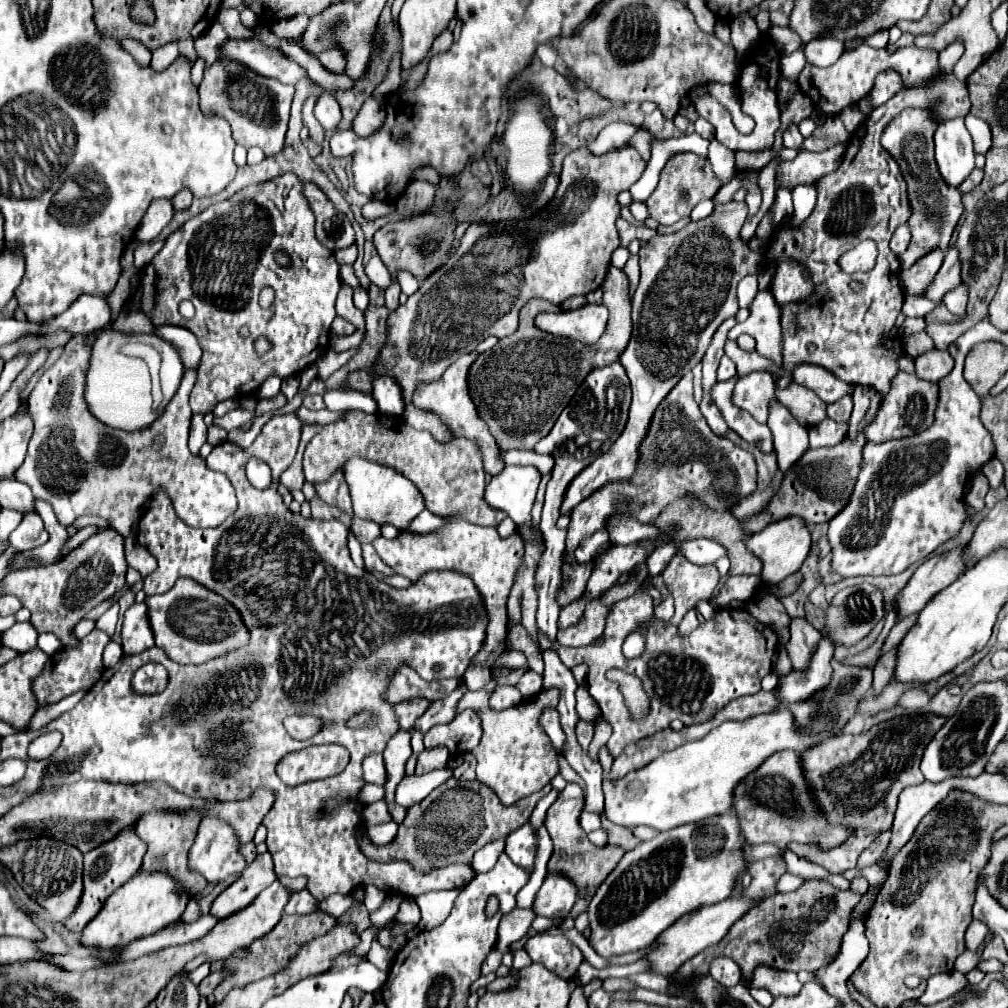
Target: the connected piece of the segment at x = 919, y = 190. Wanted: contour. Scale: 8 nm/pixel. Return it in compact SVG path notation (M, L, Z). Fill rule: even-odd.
M907 108L901 116L889 122L889 128L885 128L881 136L883 148L897 160L901 174L905 176L907 194L911 202L911 218L907 220L911 228L911 244L905 250L905 254L899 258L901 268L911 268L921 256L925 256L925 252L931 252L933 248L947 250L953 228L957 226L957 220L963 214L959 188L949 188L949 184L941 180L937 172L937 164L933 160L935 128L937 124L931 120L929 112L921 108Z

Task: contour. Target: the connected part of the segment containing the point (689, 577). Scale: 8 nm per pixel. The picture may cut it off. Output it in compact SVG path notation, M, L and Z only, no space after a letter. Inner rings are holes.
M673 556L667 564L667 588L677 596L675 620L669 624L677 626L689 608L695 608L701 600L711 600L721 582L719 570L711 566L695 566L683 556Z

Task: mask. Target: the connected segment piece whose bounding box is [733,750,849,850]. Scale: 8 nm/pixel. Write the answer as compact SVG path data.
M781 750L769 756L761 768L753 770L737 788L733 790L733 810L737 812L741 836L751 844L771 842L777 844L781 850L789 842L817 842L821 848L833 848L847 840L849 830L843 826L831 826L819 814L817 806L813 804L803 774L801 774L801 760L797 752Z

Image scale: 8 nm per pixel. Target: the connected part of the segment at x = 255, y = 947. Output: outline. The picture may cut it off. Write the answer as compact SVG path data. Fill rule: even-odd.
M315 912L309 916L283 916L279 920L279 924L265 934L263 938L255 940L249 948L253 952L253 956L249 960L225 960L223 966L231 968L233 974L229 978L225 978L213 992L215 996L215 1004L219 1004L219 1000L223 1000L233 988L243 988L245 984L253 984L265 976L273 976L277 972L281 972L289 960L301 950L301 944L307 944L309 940L315 940L317 936L325 936L325 932L331 932L337 926L337 918L325 912Z

